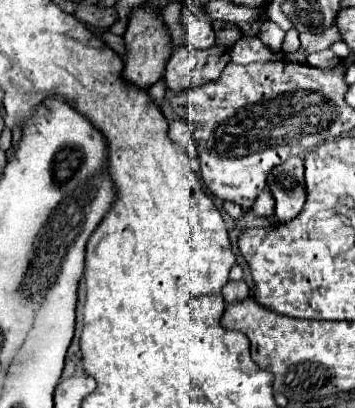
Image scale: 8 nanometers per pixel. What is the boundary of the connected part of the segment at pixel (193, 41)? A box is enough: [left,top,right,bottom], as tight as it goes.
[184,21,216,49]

